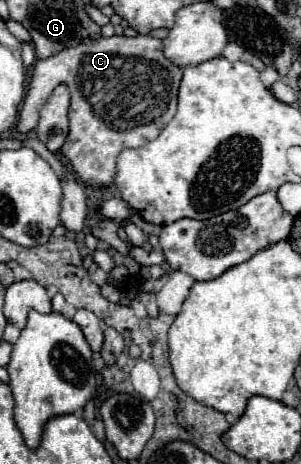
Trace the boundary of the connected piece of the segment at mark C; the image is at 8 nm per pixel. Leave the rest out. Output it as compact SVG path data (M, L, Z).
M149 35L137 37L99 37L99 39L83 39L77 47L69 47L49 59L37 61L31 73L29 93L25 97L23 109L19 113L17 129L27 133L35 129L39 121L39 111L53 89L65 83L71 89L71 129L67 135L61 153L69 159L73 171L83 183L107 187L115 177L115 159L127 147L143 147L147 141L155 139L163 127L173 119L177 109L177 91L181 83L183 69L169 63L161 51L161 39L153 39Z

